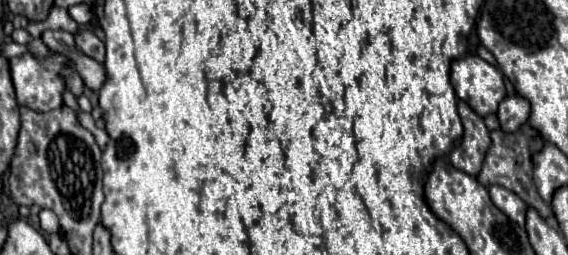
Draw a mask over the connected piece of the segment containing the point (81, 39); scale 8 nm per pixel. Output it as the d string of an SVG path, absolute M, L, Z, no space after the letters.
M84 29L84 31L78 31L74 35L74 41L76 41L76 49L92 59L96 59L98 63L104 63L104 43L90 31L90 29Z

